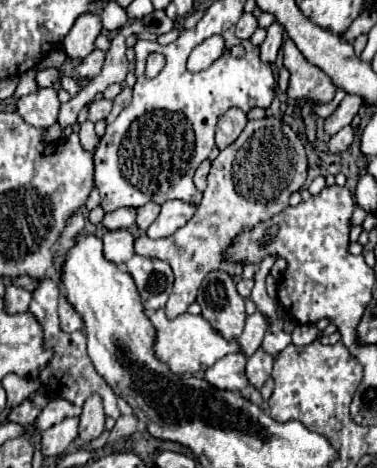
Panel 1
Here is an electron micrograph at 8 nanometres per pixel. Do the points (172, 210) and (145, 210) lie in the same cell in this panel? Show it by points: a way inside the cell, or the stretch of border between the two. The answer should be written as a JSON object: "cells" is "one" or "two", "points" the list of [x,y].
{"cells":"two","points":[[144,232],[145,230],[148,230],[148,227],[150,227],[150,225],[156,220],[156,217],[158,217],[158,215],[160,214],[161,204]]}

